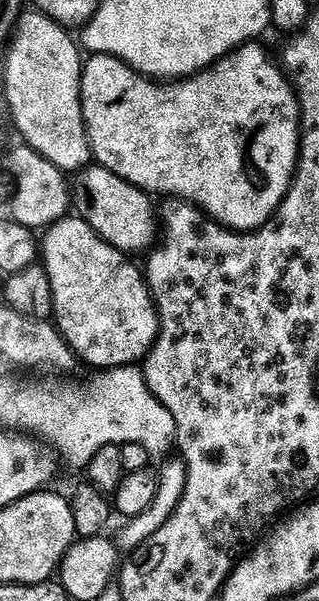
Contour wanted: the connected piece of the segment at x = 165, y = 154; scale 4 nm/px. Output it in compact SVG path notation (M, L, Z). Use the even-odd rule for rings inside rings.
M257 41L244 43L230 55L224 55L212 67L207 67L204 71L180 81L154 81L113 55L90 54L84 60L81 73L81 108L85 118L85 132L89 134L92 158L100 166L111 169L111 173L123 177L129 183L134 183L146 193L154 193L153 191L187 193L191 195L190 198L199 199L197 201L215 214L224 226L242 233L257 231L264 223L269 222L287 197L289 187L293 184L293 175L297 172L297 161L301 157L301 102L297 100L297 92L293 90L289 76L278 66L274 56L272 59L259 44Z

